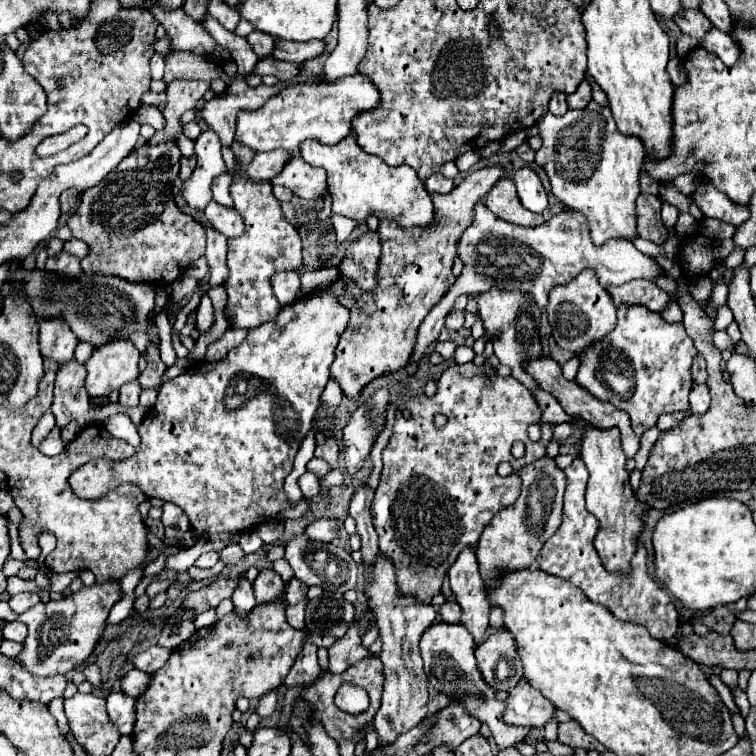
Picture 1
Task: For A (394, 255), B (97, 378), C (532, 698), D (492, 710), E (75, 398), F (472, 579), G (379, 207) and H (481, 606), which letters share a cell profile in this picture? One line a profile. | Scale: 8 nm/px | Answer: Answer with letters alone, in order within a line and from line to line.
A
B
C
D
E
F H
G

